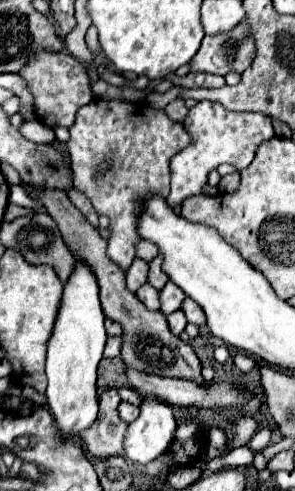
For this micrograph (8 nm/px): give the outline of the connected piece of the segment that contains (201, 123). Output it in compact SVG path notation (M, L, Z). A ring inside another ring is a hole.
M200 100L194 108L188 110L188 116L184 118L184 128L190 130L192 144L180 150L172 160L170 160L170 170L172 170L172 190L166 202L170 208L178 208L184 198L202 194L202 186L206 184L206 178L210 170L214 170L218 164L232 164L238 172L244 170L254 154L256 148L264 142L274 138L274 128L272 128L272 118L258 114L258 112L238 112L238 114L224 114L226 110L222 106L216 106L210 100Z

